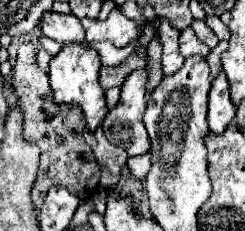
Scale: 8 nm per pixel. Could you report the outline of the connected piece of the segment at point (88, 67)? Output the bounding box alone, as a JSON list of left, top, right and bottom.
[48,44,108,134]

